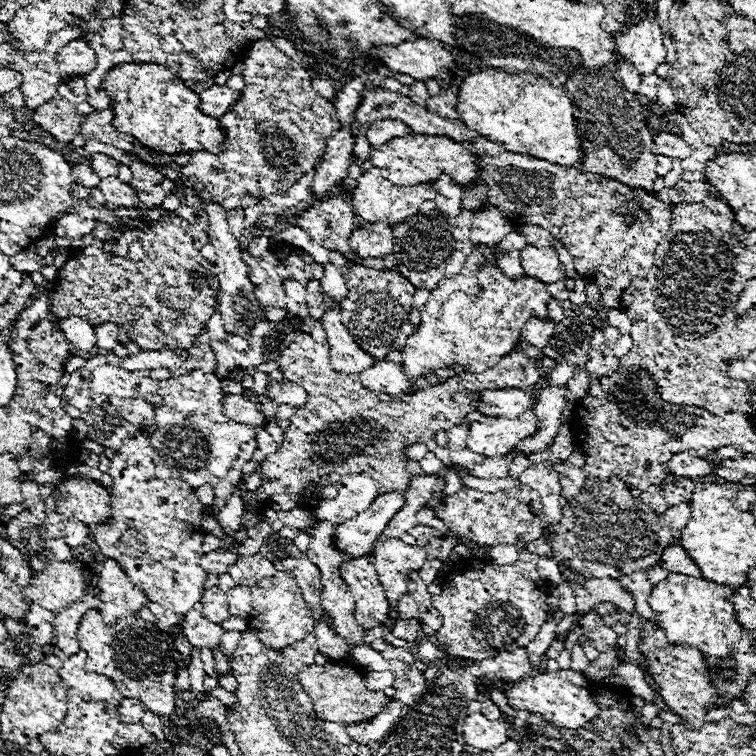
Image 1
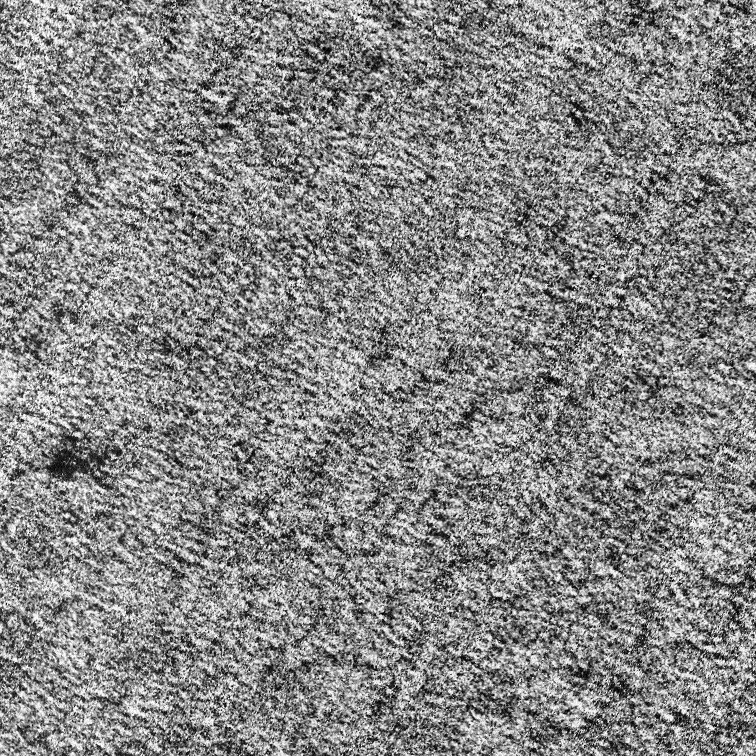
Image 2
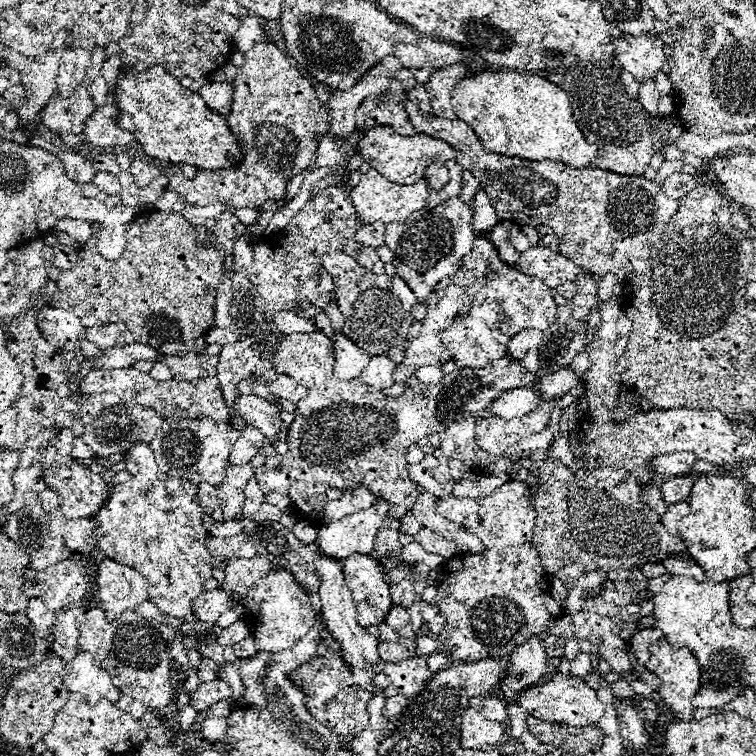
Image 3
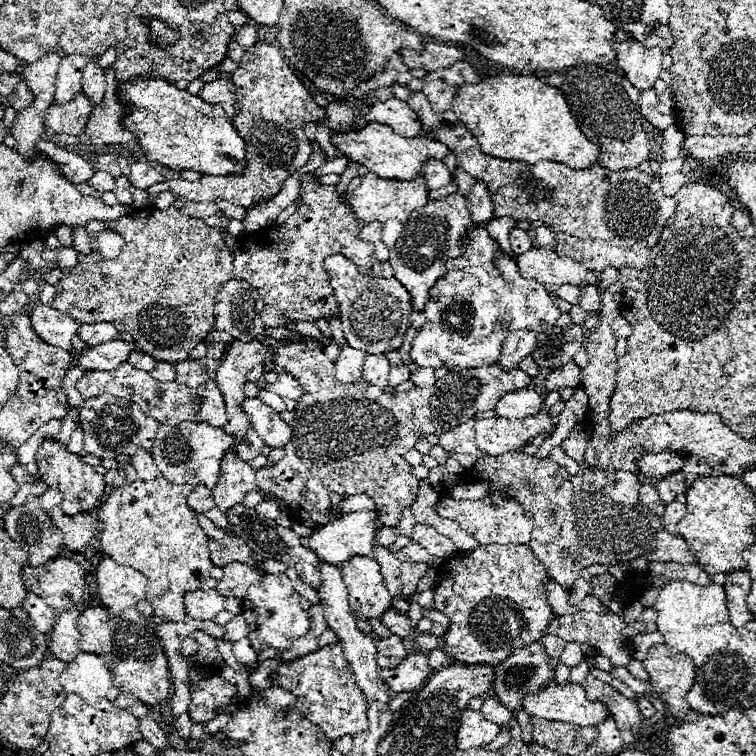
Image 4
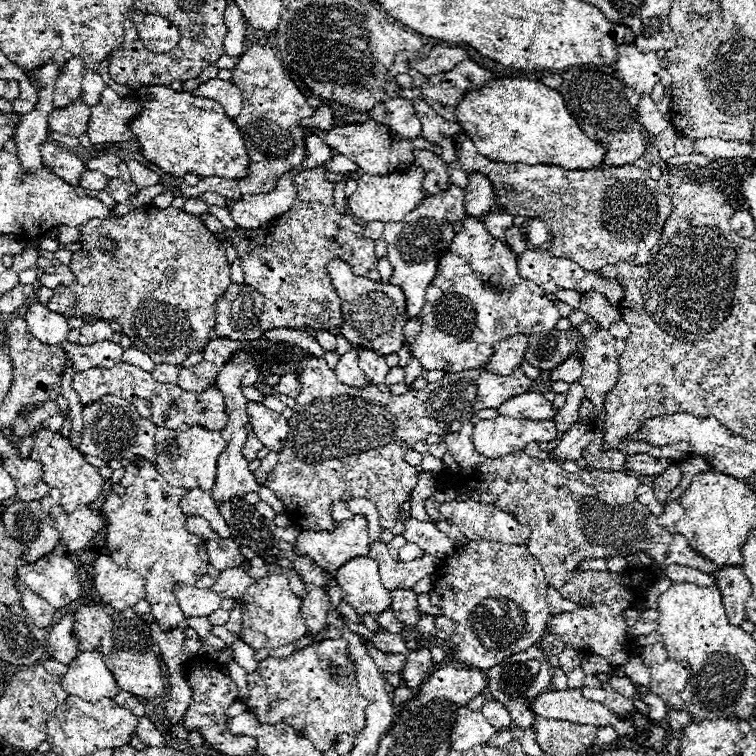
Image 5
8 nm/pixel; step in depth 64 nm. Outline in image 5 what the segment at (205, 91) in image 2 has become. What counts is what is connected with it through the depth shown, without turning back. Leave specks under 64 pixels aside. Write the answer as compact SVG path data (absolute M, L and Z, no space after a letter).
M214 78L214 80L202 82L200 88L194 94L210 98L210 100L216 100L228 112L228 116L232 116L232 118L236 114L240 114L240 100L242 100L240 90L232 82L228 82L228 80Z

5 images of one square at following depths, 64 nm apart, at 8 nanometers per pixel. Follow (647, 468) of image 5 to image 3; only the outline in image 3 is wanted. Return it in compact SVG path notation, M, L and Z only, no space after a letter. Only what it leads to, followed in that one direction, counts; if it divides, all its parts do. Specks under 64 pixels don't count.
M676 452L676 454L668 454L668 456L654 456L650 460L650 468L656 474L664 474L664 476L672 476L672 474L684 474L692 462L696 460L694 454L686 454L686 452Z

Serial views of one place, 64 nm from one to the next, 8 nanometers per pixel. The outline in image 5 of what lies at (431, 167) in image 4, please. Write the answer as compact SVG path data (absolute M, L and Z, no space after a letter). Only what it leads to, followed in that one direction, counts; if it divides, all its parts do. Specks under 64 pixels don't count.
M420 150L420 152L412 152L414 154L414 162L418 166L424 168L426 178L424 178L424 194L440 194L448 188L448 172L446 172L446 162L428 150Z

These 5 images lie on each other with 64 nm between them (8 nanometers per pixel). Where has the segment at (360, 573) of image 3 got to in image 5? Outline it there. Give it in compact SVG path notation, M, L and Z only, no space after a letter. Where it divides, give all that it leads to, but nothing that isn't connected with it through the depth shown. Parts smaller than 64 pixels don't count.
M366 556L354 558L336 570L336 582L344 592L344 600L352 604L358 614L380 614L390 602L390 590L380 582L378 562Z

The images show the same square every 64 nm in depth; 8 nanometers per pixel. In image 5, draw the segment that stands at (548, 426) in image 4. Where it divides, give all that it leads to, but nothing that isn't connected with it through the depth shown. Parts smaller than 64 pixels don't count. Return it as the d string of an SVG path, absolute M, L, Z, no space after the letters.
M498 416L492 420L480 420L474 424L474 446L488 458L500 458L506 454L524 452L530 442L556 440L556 424L552 420L528 420Z

